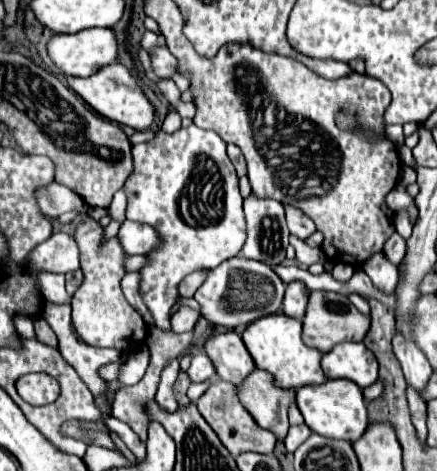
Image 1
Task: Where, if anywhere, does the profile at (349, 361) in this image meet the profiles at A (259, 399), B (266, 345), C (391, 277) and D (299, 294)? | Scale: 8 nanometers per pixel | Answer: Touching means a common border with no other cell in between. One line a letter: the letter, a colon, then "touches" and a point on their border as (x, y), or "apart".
A: apart
B: touches (322, 368)
C: apart
D: apart

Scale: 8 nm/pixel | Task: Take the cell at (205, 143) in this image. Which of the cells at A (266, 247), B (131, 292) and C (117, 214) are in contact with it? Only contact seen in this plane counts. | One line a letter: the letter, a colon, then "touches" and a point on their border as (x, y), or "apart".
A: touches (245, 226)
B: touches (142, 298)
C: touches (125, 202)

